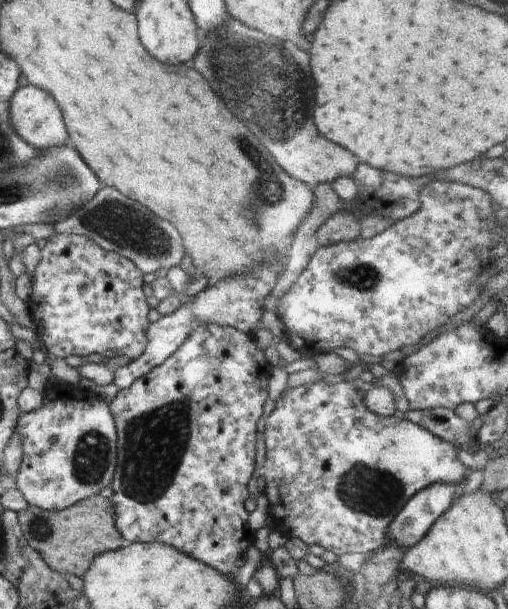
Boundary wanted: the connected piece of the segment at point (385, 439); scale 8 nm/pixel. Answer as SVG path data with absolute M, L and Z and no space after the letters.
M318 379L309 385L297 386L286 390L275 401L275 408L266 418L264 430L266 443L266 461L264 484L266 484L265 495L270 501L268 514L273 527L287 539L290 537L300 538L306 544L318 544L324 550L330 550L339 557L346 552L360 552L360 554L371 554L384 547L389 541L390 522L403 509L403 506L419 490L428 488L436 483L460 482L461 478L470 471L456 457L457 448L450 442L438 438L429 430L420 425L410 422L408 419L400 418L399 415L383 417L374 414L365 405L365 390L358 389L353 380L342 380L342 382L328 383Z

